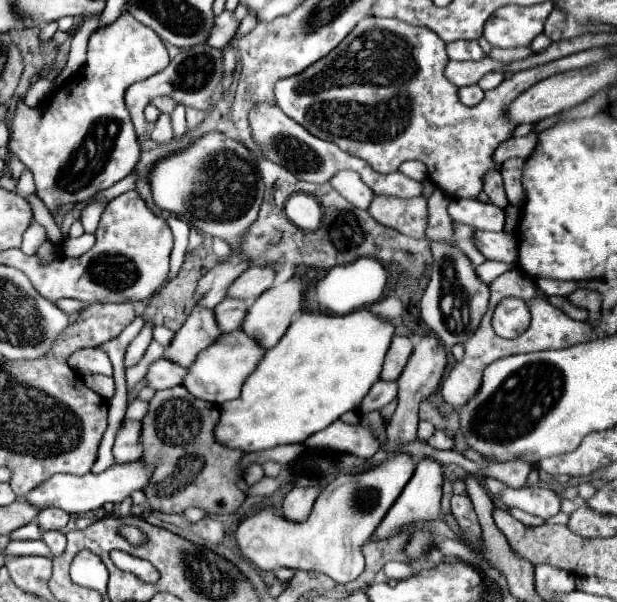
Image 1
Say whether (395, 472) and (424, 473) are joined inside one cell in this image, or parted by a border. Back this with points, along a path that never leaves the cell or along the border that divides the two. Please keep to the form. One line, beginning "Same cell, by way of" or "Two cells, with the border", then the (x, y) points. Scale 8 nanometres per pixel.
Two cells, with the border (373, 539), (375, 530), (383, 521), (391, 506), (399, 498), (411, 476), (413, 476), (417, 462)

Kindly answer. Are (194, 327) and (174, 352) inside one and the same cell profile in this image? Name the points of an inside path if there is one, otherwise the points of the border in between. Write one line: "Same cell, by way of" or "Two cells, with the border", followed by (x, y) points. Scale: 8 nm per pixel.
Same cell, by way of (185, 339)

